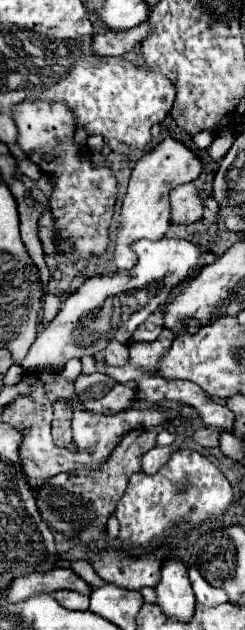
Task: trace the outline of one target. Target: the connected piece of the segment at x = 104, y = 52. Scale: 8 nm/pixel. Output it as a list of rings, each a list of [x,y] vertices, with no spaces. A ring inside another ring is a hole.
[[[146,19],[140,25],[126,29],[126,31],[106,31],[106,33],[94,35],[92,49],[102,57],[124,55],[134,45],[142,43],[150,33],[152,33],[152,25],[150,25],[150,19]]]

